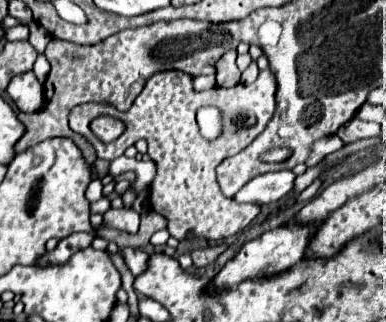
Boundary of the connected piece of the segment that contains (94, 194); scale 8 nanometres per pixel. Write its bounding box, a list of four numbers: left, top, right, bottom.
[85,178,103,202]

